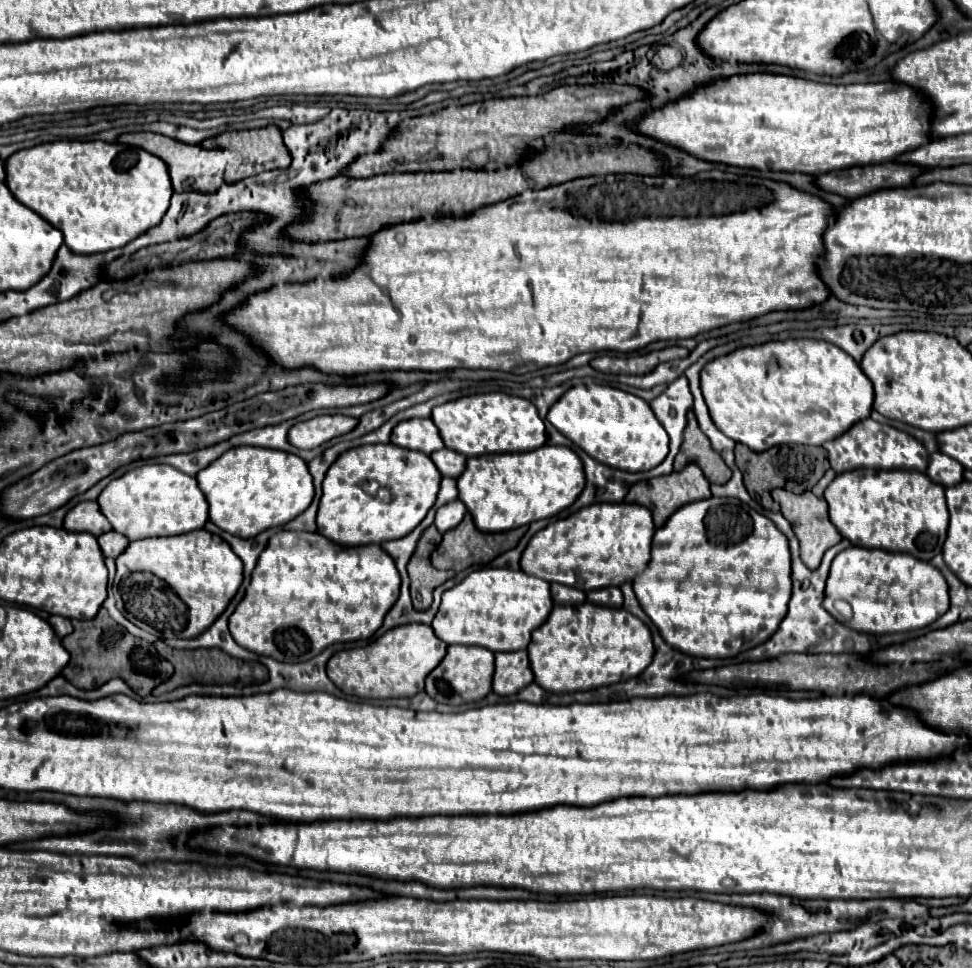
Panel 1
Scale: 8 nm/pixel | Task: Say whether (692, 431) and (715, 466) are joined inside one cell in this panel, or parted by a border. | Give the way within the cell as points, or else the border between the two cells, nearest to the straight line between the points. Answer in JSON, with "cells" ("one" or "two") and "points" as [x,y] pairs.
{"cells":"one","points":[[703,448]]}

